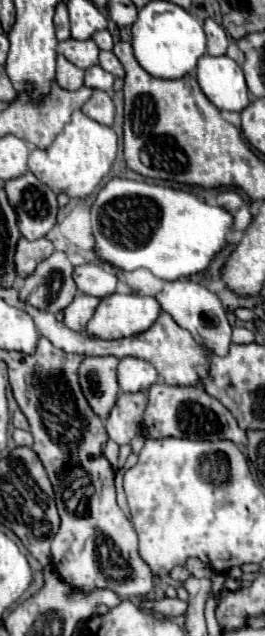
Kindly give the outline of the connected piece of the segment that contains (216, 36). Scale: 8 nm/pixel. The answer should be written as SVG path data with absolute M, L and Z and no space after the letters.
M208 19L204 23L204 31L208 37L208 55L226 55L226 47L228 47L228 37L224 33L224 29L214 23L212 19Z

